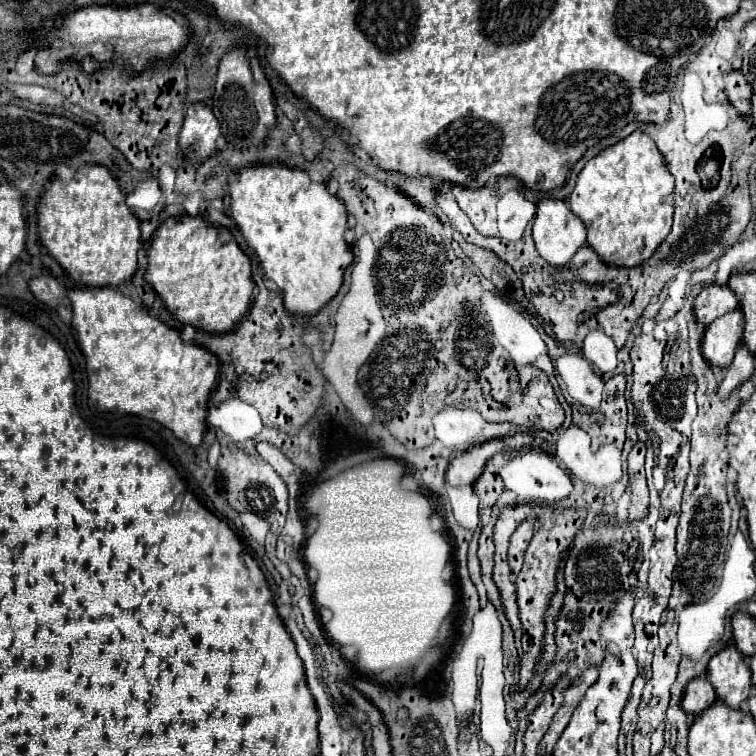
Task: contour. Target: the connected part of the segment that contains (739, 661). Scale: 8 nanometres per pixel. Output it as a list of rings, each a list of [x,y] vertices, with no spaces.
[[[726,646],[712,656],[708,664],[708,680],[712,682],[718,700],[730,708],[740,708],[752,690],[752,670],[748,658],[736,648]]]

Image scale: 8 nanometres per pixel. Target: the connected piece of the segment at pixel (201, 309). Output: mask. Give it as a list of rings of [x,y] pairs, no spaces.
[[[200,216],[168,218],[152,234],[146,256],[146,282],[180,322],[206,332],[226,332],[248,314],[254,298],[250,260],[226,228],[206,226]]]

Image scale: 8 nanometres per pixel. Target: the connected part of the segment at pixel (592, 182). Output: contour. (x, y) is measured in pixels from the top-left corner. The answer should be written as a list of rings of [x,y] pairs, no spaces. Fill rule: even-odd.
[[[636,130],[586,162],[568,204],[584,220],[588,244],[602,262],[628,268],[638,266],[660,246],[672,228],[674,176],[666,168],[654,140]]]

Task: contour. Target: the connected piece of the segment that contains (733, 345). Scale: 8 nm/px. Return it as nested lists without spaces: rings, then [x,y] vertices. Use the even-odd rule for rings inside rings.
[[[740,308],[716,318],[704,332],[702,354],[712,366],[726,368],[742,342],[744,314]]]

